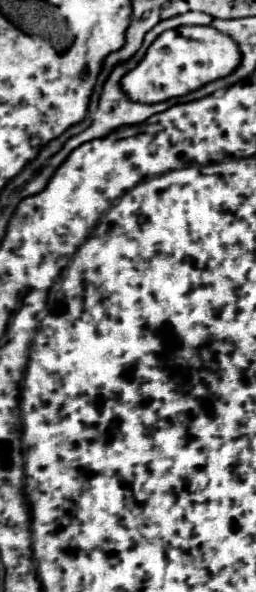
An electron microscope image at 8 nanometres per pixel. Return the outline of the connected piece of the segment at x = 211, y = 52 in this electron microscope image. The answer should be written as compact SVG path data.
M178 27L164 31L148 47L144 59L120 79L120 87L130 101L160 103L186 95L202 85L230 75L240 65L238 45L212 27Z

